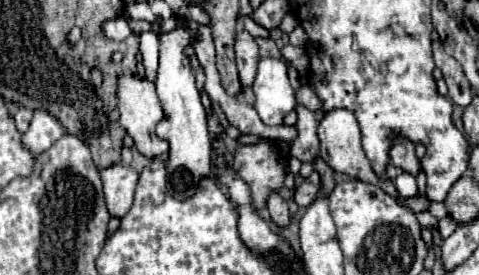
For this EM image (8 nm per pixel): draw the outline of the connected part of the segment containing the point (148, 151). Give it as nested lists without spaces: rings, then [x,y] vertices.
[[[138,74],[120,76],[118,78],[118,110],[120,110],[120,124],[132,136],[138,152],[142,152],[148,158],[168,152],[168,142],[156,136],[156,124],[164,120],[164,108],[156,96],[154,82],[150,82],[148,78],[140,78]]]

